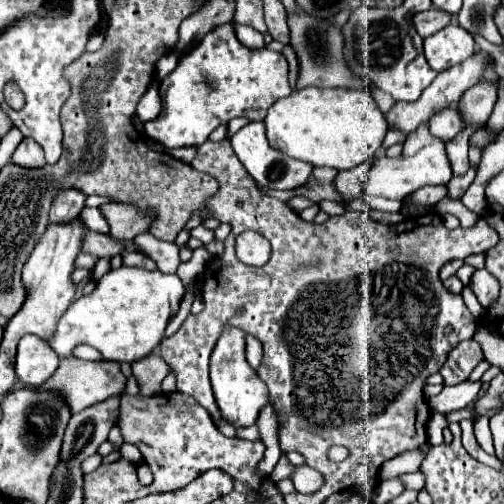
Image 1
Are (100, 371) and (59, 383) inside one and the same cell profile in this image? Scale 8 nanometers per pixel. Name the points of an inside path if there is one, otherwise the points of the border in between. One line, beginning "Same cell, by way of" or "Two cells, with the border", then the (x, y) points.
Same cell, by way of (79, 377)

